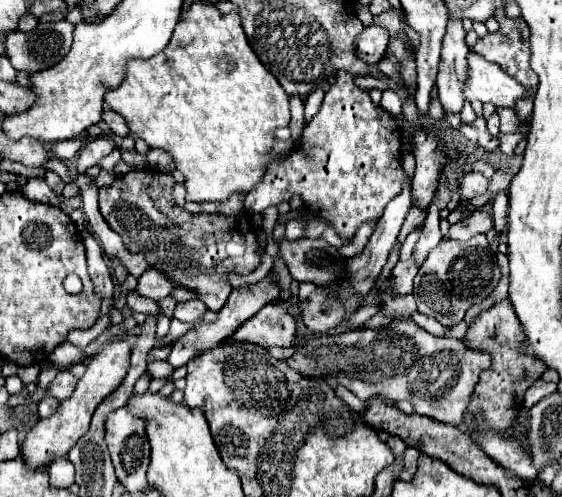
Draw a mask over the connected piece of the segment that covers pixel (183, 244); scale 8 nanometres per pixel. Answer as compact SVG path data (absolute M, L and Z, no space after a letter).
M132 170L118 176L110 186L100 188L100 212L108 226L122 234L130 252L142 252L152 264L164 264L164 272L170 278L176 278L176 284L198 292L200 300L212 312L218 312L232 290L224 274L236 272L244 276L260 264L256 256L254 228L246 214L216 216L184 212L184 208L172 202L170 190L174 184L174 178L166 172Z

